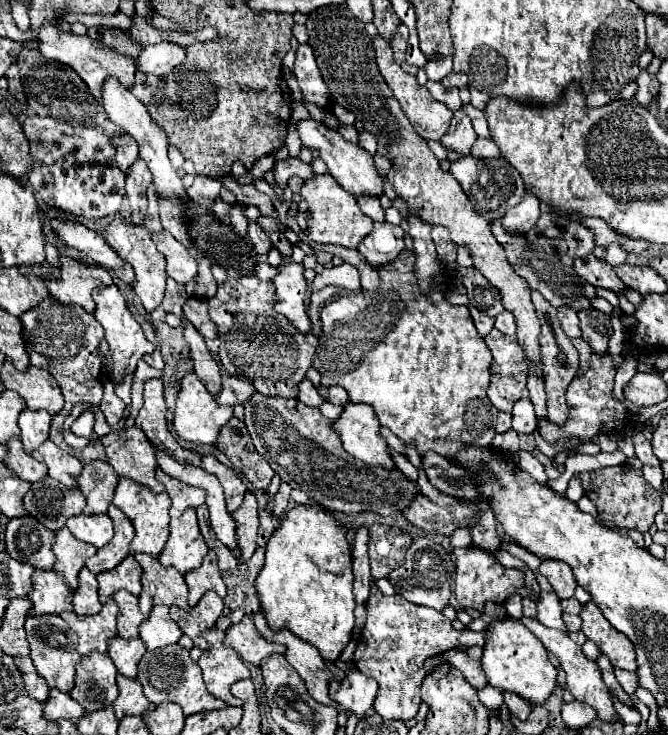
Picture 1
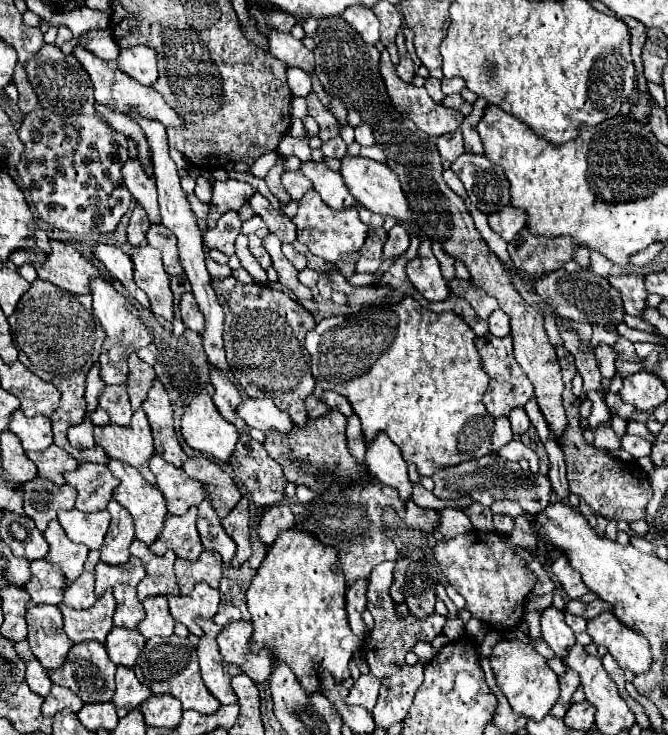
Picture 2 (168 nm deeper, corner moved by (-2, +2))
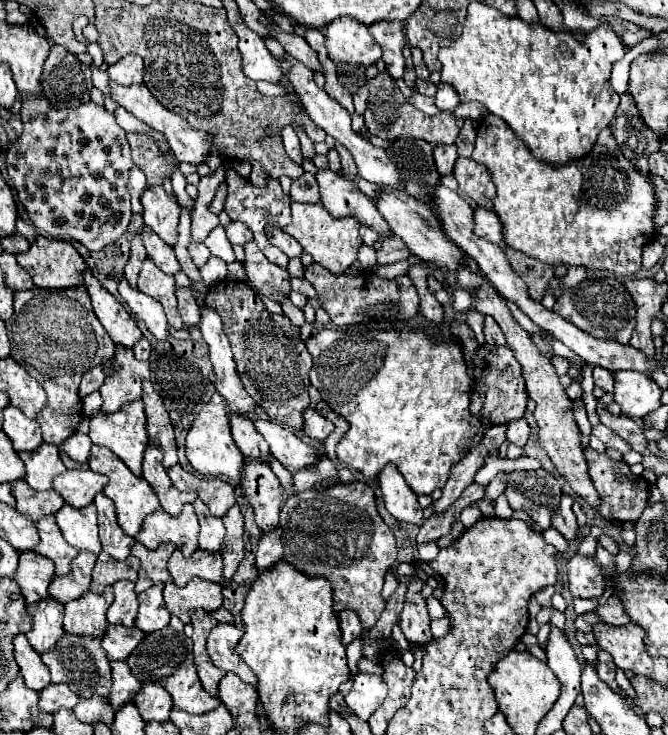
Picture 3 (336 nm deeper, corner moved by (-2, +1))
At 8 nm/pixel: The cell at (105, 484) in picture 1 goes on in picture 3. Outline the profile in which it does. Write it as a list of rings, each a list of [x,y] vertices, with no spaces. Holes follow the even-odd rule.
[[[67,470],[53,478],[53,488],[65,498],[73,508],[83,508],[93,502],[95,494],[103,490],[107,478],[91,470]]]

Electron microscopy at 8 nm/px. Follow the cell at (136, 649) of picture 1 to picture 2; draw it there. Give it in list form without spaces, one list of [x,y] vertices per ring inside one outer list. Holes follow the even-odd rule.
[[[113,627],[113,631],[107,635],[107,641],[105,641],[109,659],[115,665],[123,665],[123,667],[135,665],[143,645],[145,645],[145,637],[139,631],[119,629],[119,627]]]

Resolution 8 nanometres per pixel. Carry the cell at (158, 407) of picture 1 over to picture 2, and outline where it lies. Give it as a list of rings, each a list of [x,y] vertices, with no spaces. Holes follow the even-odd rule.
[[[155,379],[155,385],[149,389],[149,397],[143,401],[141,409],[145,411],[151,423],[151,433],[155,439],[155,453],[163,457],[167,463],[181,467],[187,461],[187,455],[181,449],[177,431],[173,427],[173,405],[159,379]]]

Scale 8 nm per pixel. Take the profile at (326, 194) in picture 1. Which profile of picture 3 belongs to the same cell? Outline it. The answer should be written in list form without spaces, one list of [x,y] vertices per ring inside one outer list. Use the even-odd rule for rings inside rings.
[[[291,202],[293,220],[283,228],[283,232],[291,234],[307,254],[313,256],[317,264],[327,268],[331,274],[343,274],[355,260],[357,250],[363,244],[359,236],[359,222],[355,218],[333,218],[325,206],[321,204],[297,204]]]

